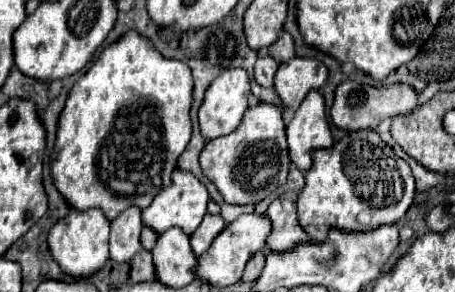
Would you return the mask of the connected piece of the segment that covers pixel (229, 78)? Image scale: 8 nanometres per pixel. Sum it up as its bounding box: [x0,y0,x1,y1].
[198,69,250,139]

